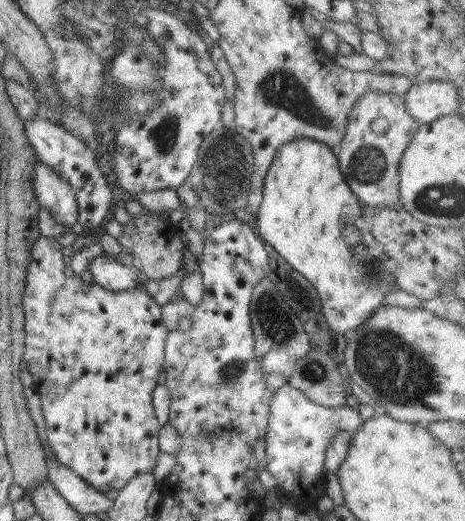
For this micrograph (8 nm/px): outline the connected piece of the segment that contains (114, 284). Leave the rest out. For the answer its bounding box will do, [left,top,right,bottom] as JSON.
[89,255,140,291]

